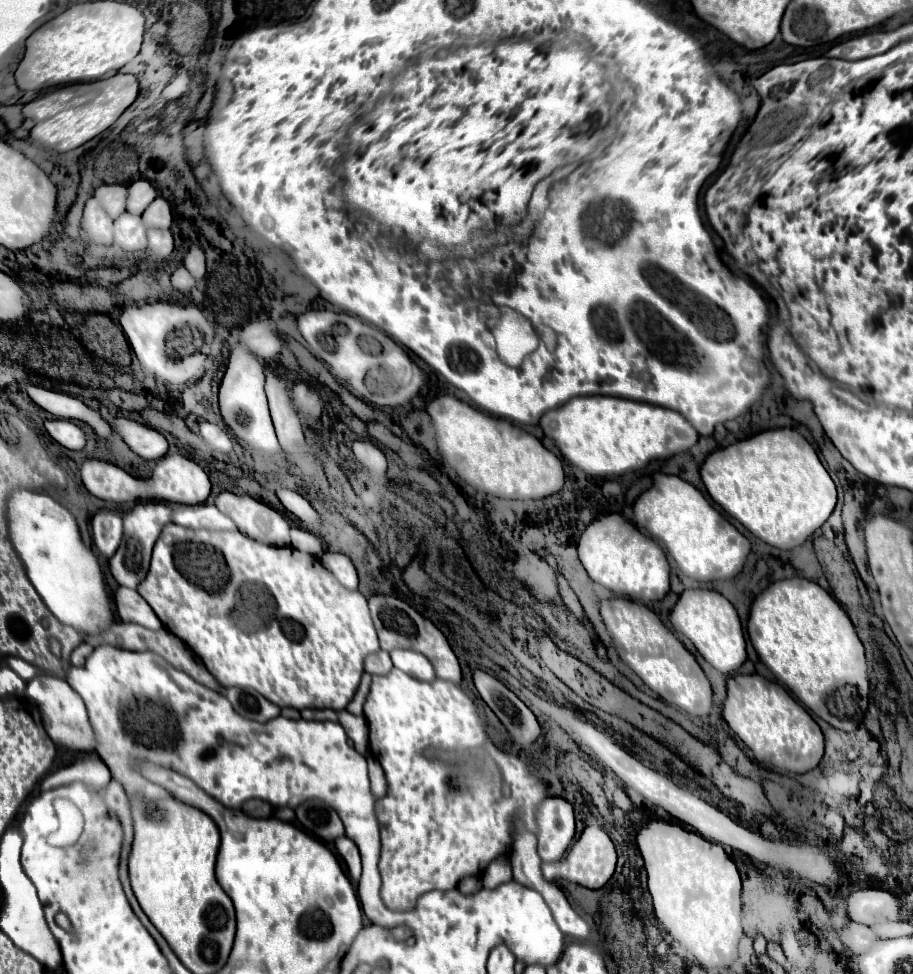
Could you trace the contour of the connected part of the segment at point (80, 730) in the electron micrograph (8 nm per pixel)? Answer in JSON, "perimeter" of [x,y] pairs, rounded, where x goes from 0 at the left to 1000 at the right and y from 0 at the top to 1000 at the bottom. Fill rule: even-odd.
{"perimeter":[[[39,694],[39,696],[30,700],[27,714],[42,725],[46,735],[46,743],[48,743],[50,752],[55,754],[55,758],[64,766],[70,766],[70,768],[77,768],[77,770],[92,770],[92,772],[101,772],[105,768],[103,752],[99,747],[92,721],[74,704],[72,698],[59,696],[59,694]]]}

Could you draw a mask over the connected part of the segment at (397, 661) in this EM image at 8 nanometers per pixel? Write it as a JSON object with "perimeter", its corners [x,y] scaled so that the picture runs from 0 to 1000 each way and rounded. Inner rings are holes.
{"perimeter":[[[429,667],[427,676],[429,676],[434,686],[438,686],[440,690],[449,692],[456,698],[473,700],[478,696],[473,680],[467,674],[453,669],[453,667]]]}

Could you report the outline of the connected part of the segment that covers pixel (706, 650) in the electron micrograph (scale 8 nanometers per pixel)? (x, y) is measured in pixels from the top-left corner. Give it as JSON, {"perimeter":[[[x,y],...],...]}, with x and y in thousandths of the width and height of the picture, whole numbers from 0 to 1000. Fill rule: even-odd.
{"perimeter":[[[749,606],[734,628],[734,641],[747,649],[769,676],[791,692],[806,690],[817,680],[817,659],[804,622],[782,606]]]}

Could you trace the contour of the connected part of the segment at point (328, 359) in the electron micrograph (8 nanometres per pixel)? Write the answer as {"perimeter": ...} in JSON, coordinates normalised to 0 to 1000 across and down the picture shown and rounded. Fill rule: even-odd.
{"perimeter":[[[337,318],[326,324],[326,339],[337,351],[340,361],[357,374],[361,384],[372,394],[381,396],[388,407],[401,413],[405,411],[412,417],[442,415],[456,405],[456,400],[464,392],[464,383],[450,370],[444,358],[432,353],[425,345],[421,345],[421,341],[396,333],[388,324],[368,322],[364,318]],[[451,388],[456,388],[456,400],[442,400],[442,396],[449,394]]]}

